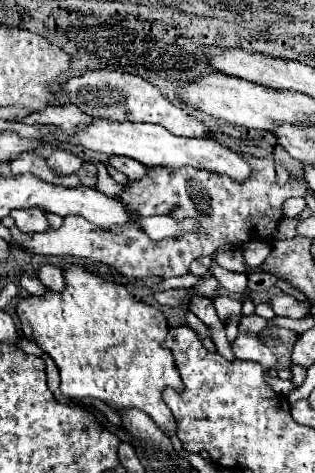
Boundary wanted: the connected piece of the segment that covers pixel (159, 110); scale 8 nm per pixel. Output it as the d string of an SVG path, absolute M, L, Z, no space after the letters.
M95 70L95 72L85 72L83 76L69 78L59 86L71 104L75 104L83 114L89 114L93 118L109 118L117 122L151 122L151 124L161 124L175 136L189 136L189 138L203 138L209 134L207 126L197 122L193 116L183 112L179 106L173 106L167 98L161 96L161 92L151 86L147 80L133 76L133 74L123 74L123 72L113 72L113 70Z

